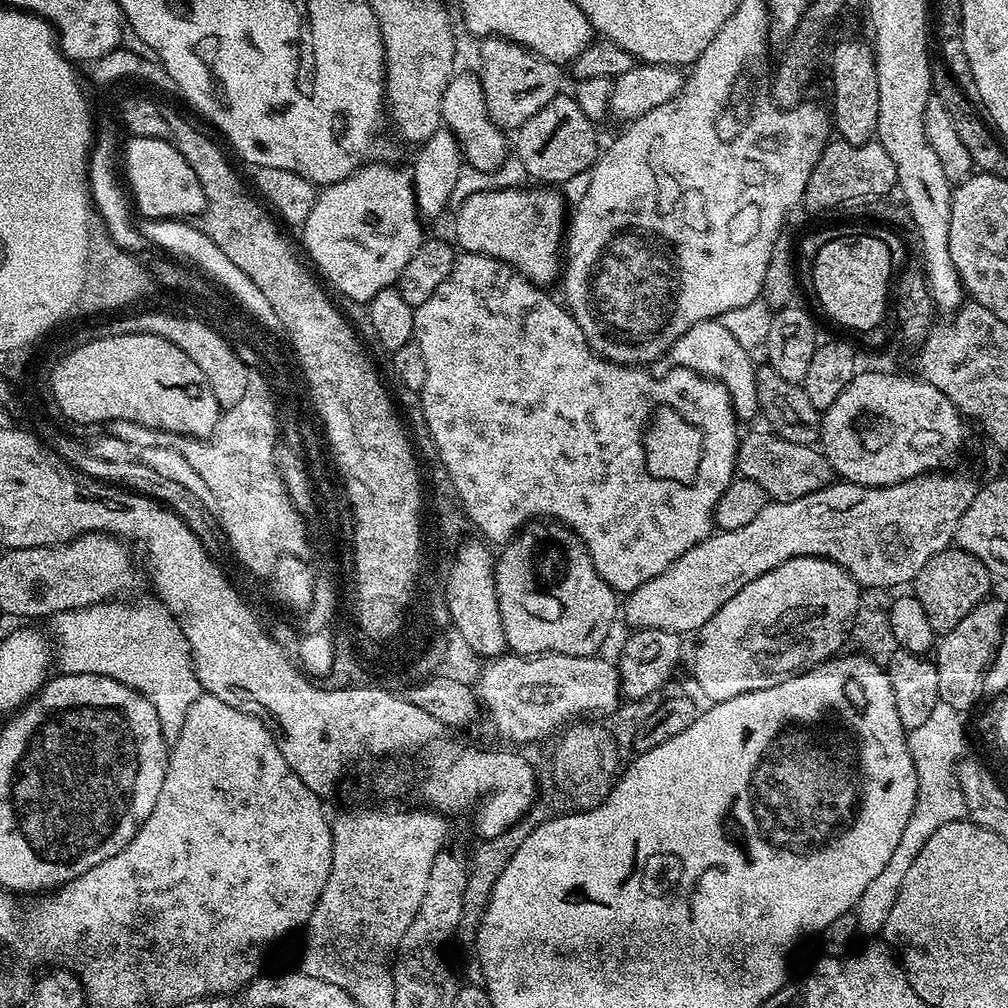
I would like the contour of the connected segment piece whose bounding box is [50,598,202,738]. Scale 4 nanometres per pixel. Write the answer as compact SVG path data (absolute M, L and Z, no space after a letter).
M123 599L109 600L103 604L91 604L88 608L75 608L69 612L57 612L51 617L51 639L54 641L54 660L61 673L98 674L109 676L143 692L154 706L165 737L175 738L186 722L190 706L200 697L202 689L192 665L192 652L180 629L167 608L159 602L153 604L123 604Z

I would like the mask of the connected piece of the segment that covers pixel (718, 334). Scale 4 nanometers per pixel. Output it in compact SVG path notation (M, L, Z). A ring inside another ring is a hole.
M717 319L696 322L686 334L671 345L664 358L667 363L670 362L675 367L694 369L700 375L717 380L726 386L731 396L732 408L739 421L744 422L759 415L756 366L751 360L753 357Z

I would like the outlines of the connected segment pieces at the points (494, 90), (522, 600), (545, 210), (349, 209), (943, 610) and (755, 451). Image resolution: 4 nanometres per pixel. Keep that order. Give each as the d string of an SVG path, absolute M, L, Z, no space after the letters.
M489 36L481 39L480 73L478 79L480 89L485 94L486 110L497 127L503 130L515 130L526 122L526 118L534 118L546 102L561 95L561 65L542 58L531 48L523 48L512 40L502 36Z
M529 522L503 545L504 552L495 557L494 567L496 570L496 593L498 594L498 610L502 614L502 630L506 630L506 642L508 648L517 656L541 656L544 652L557 652L558 654L570 654L571 656L595 656L601 651L604 639L612 628L612 623L618 620L618 599L617 593L598 574L586 546L576 536L571 528L559 522Z
M513 186L470 194L455 209L456 240L463 251L501 260L532 284L557 283L562 272L562 241L566 236L566 201L552 186Z
M368 162L349 174L337 184L329 184L317 195L310 210L310 218L302 226L304 244L320 267L319 275L329 280L344 296L357 305L367 305L378 294L378 290L393 287L399 281L406 262L419 250L426 239L420 223L422 217L416 207L416 191L412 185L412 174L407 167L395 168L392 164Z
M949 546L942 549L922 570L918 570L915 580L912 581L911 591L922 602L922 610L926 610L926 619L937 634L943 634L954 630L974 606L978 606L983 600L989 599L994 577L978 558L974 558L966 550L959 546Z
M756 430L739 439L736 466L739 475L762 486L769 499L774 502L797 501L806 494L827 488L836 476L832 464L825 458L821 449L813 445L790 442L768 430Z

